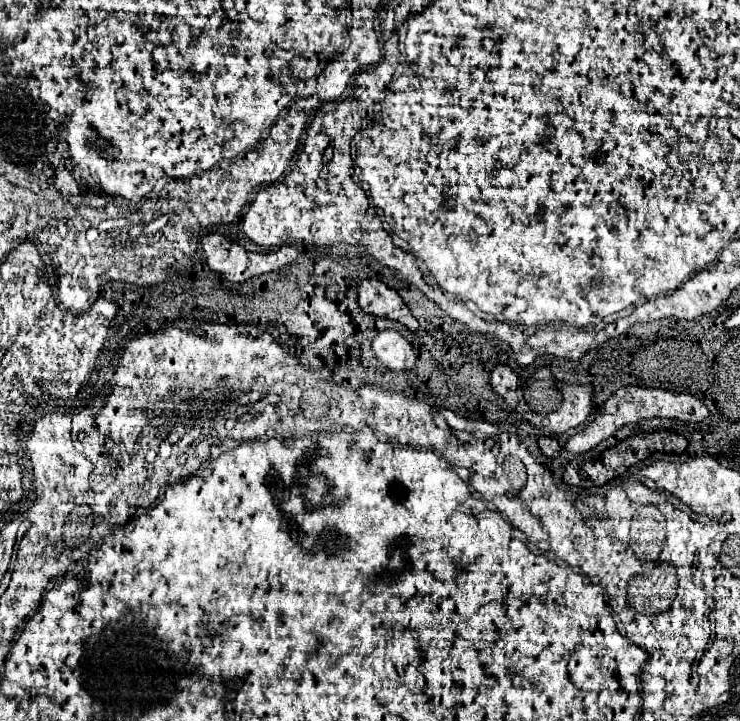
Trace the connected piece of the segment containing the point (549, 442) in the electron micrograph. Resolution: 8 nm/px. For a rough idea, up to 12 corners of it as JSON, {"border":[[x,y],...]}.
{"border":[[540,436],[538,445],[542,453],[557,457],[559,443],[550,437]]}

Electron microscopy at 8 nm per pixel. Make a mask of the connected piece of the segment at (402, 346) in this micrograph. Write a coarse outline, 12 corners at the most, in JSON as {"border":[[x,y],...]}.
{"border":[[395,330],[373,338],[381,364],[410,370],[417,358],[413,346]]}

